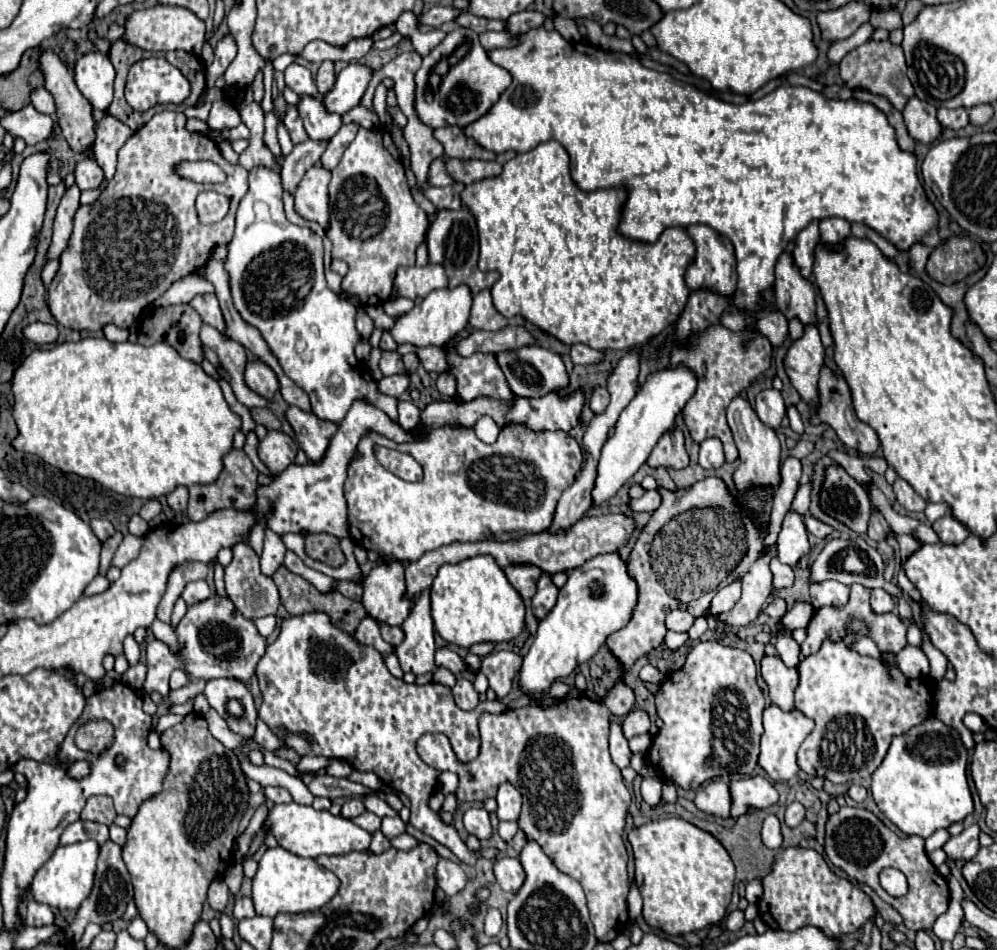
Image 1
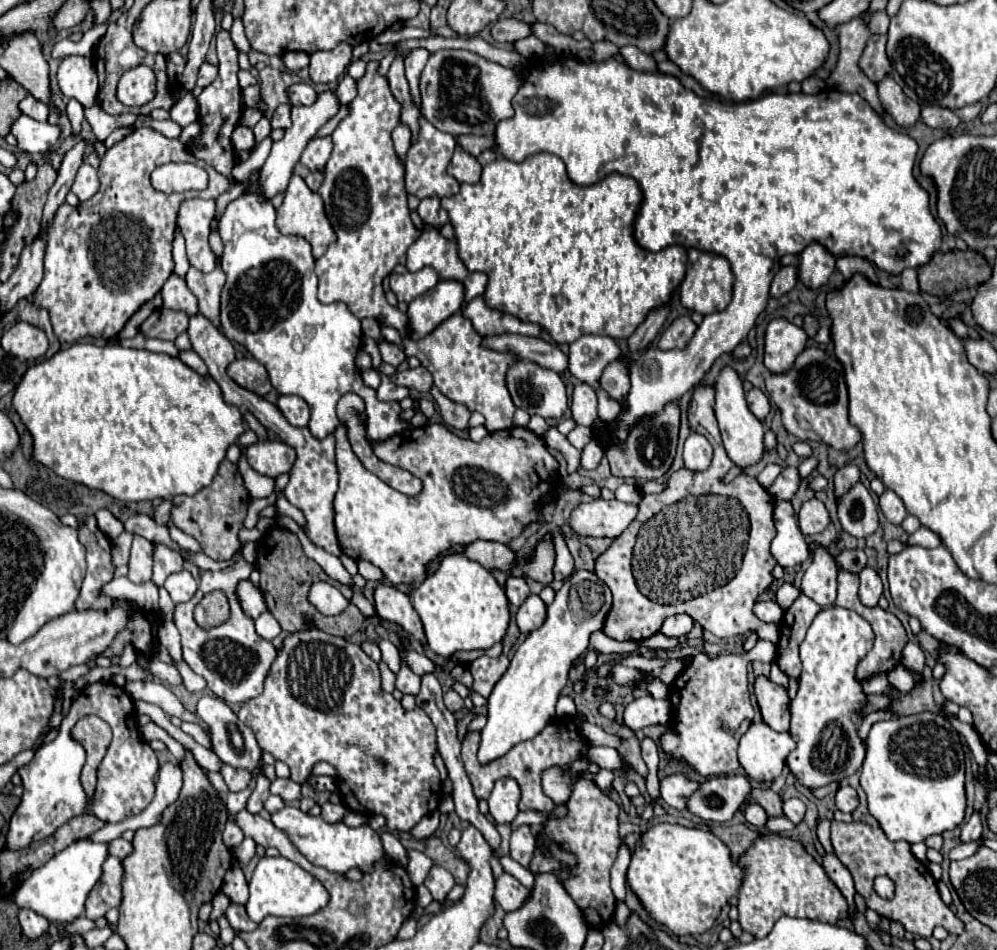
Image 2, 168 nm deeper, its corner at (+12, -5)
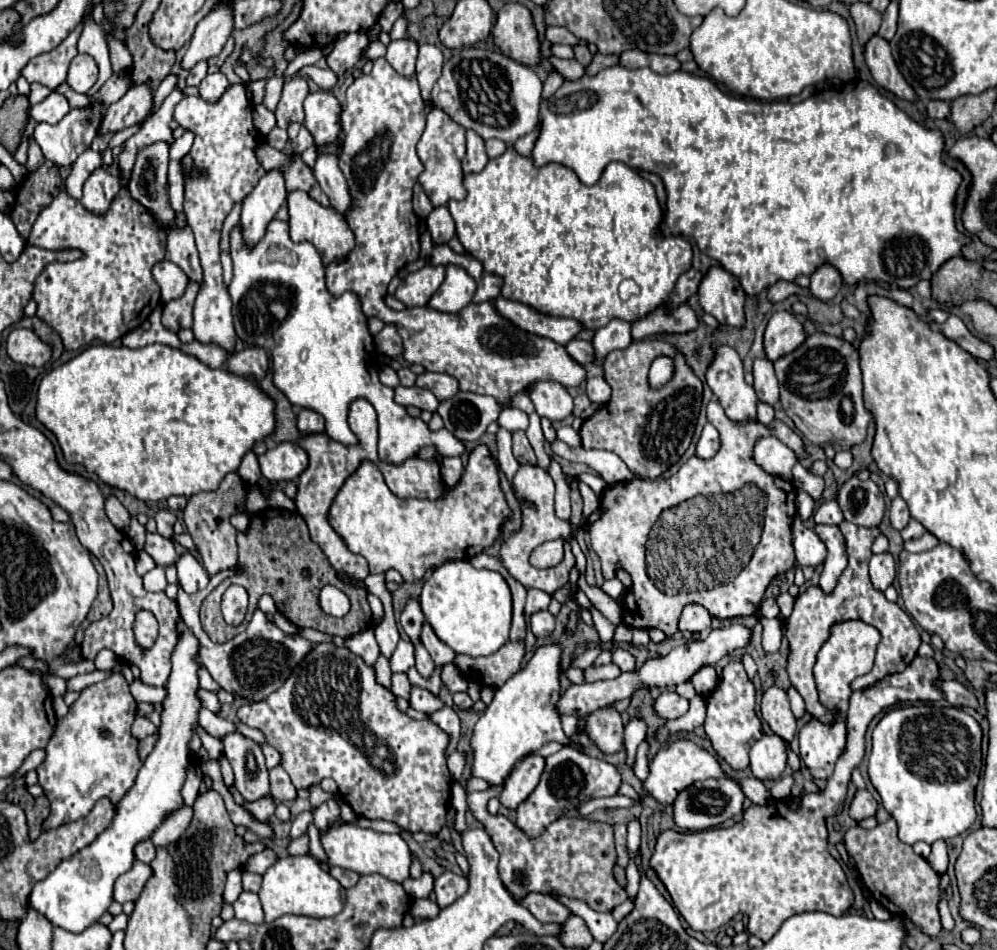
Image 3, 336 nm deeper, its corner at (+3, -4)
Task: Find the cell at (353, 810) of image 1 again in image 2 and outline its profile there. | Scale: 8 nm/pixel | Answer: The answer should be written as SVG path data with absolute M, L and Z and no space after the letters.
M322 803L322 819L328 821L328 823L336 823L336 821L342 821L342 817L346 815L346 807L344 805L332 805L332 803Z

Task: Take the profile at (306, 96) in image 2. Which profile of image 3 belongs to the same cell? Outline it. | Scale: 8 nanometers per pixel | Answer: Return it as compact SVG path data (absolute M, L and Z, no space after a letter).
M319 90L305 98L305 126L315 138L319 152L335 152L335 138L341 132L341 104L331 92Z

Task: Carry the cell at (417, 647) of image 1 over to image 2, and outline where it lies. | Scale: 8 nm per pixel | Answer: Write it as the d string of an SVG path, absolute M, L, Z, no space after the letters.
M404 663L396 677L396 689L402 691L402 695L416 695L420 691L420 677L416 673L408 671L408 667L404 667Z

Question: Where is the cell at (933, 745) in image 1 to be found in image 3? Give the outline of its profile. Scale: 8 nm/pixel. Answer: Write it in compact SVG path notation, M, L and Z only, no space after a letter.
M913 704L893 708L881 718L873 730L869 778L879 792L885 810L895 818L901 842L915 844L923 840L933 844L939 838L947 840L959 836L975 822L975 786L981 772L981 736L977 720L953 706Z

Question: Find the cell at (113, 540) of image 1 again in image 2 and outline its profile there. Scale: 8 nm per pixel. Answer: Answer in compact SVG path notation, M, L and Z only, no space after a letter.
M98 509L96 511L96 519L98 519L98 527L104 531L104 535L108 535L110 539L116 539L122 531L124 531L124 525L122 521L118 521L108 509Z

